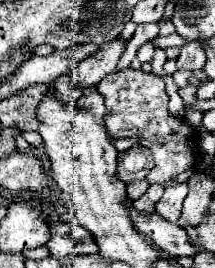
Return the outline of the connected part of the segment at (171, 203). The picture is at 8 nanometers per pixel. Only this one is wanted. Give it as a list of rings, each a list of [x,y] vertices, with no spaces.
[[[188,182],[168,186],[166,192],[164,192],[164,196],[156,204],[156,212],[162,218],[166,218],[168,222],[176,224],[178,218],[180,218],[180,210],[182,210],[182,202],[184,202],[186,194],[188,194]]]

